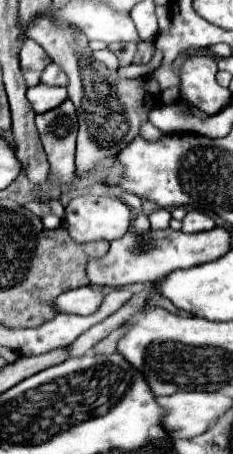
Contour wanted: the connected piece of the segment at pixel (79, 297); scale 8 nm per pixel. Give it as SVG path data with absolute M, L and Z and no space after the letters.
M82 286L68 290L56 298L56 308L64 314L80 314L88 316L94 314L104 300L104 292L96 290L92 286Z

